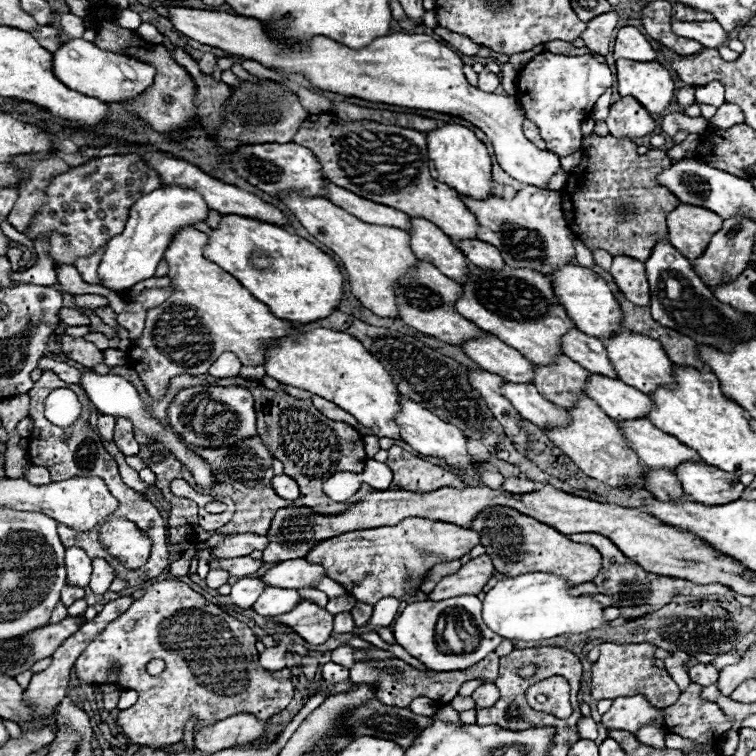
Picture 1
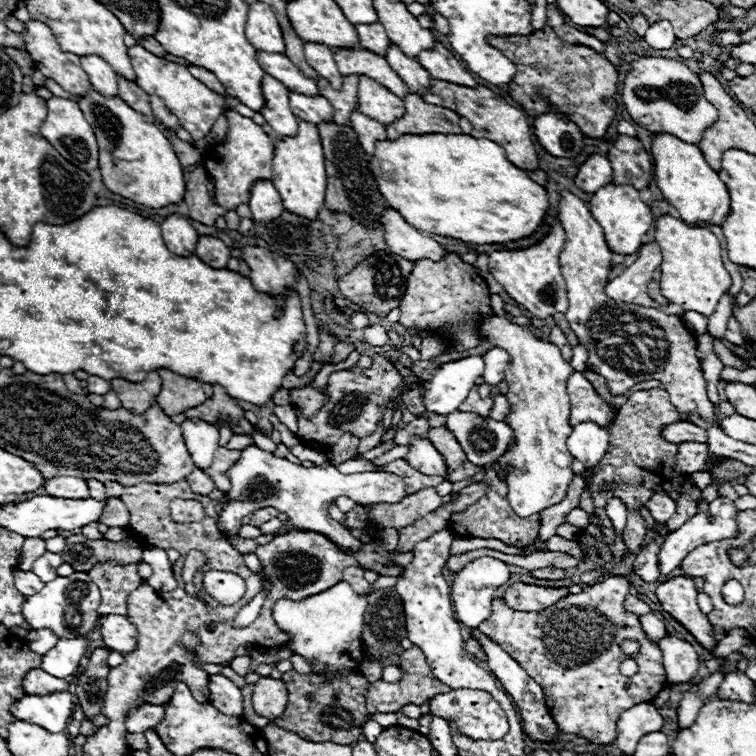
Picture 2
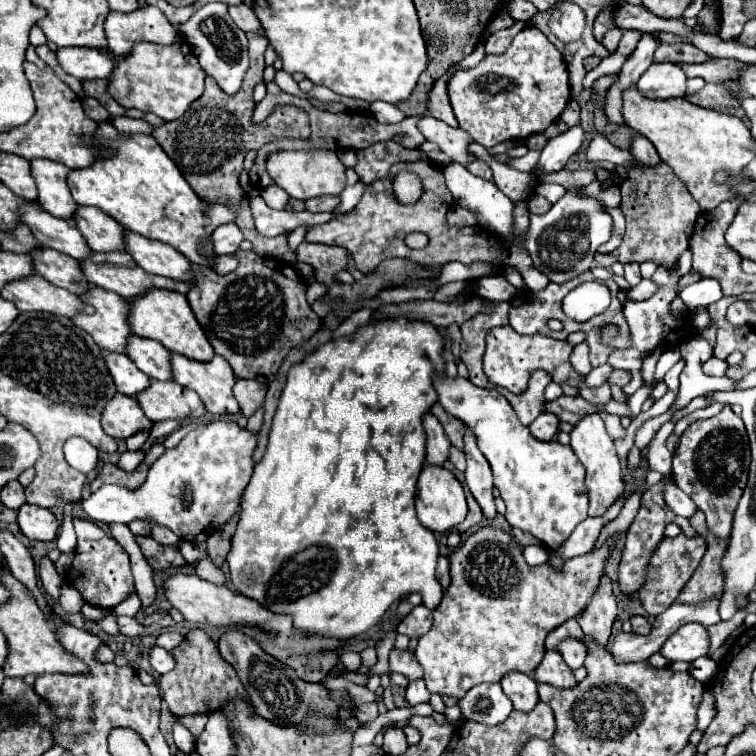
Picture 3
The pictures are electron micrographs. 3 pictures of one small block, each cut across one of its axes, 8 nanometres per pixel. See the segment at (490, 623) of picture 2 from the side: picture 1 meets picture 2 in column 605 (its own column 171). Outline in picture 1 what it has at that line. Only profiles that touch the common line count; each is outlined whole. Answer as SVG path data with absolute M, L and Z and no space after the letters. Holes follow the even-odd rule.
M156 582L144 592L146 594L142 598L134 600L134 604L118 620L110 622L106 630L88 644L88 648L74 664L76 676L86 684L104 684L104 680L108 680L110 676L112 666L116 664L116 686L122 690L136 690L140 694L138 702L132 708L120 710L118 714L118 724L134 744L150 748L176 744L182 740L184 726L192 716L196 716L196 724L218 722L240 712L250 712L258 718L272 718L290 704L294 696L292 670L284 668L278 672L268 672L266 668L262 668L256 650L256 636L244 622L236 620L220 606L208 602L184 582ZM154 658L162 658L166 662L166 668L160 676L150 676L146 672L146 664Z

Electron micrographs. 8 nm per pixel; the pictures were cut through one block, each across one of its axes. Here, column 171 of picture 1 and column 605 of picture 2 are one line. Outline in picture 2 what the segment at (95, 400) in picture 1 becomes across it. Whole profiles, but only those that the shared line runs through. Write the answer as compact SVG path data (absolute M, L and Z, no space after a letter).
M582 422L582 424L576 424L572 426L572 434L568 436L568 452L582 460L586 466L596 466L600 462L600 458L606 454L606 448L608 448L608 430L598 426L596 422Z

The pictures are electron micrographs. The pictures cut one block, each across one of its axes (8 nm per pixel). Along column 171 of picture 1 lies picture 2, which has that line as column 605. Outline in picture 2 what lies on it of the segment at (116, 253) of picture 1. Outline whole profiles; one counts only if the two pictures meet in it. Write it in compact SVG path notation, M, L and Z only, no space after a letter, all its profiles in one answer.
M608 184L590 196L588 208L592 210L594 220L602 226L610 252L622 254L622 256L630 256L642 246L642 236L652 228L652 222L654 222L650 208L640 200L638 190L632 186Z

